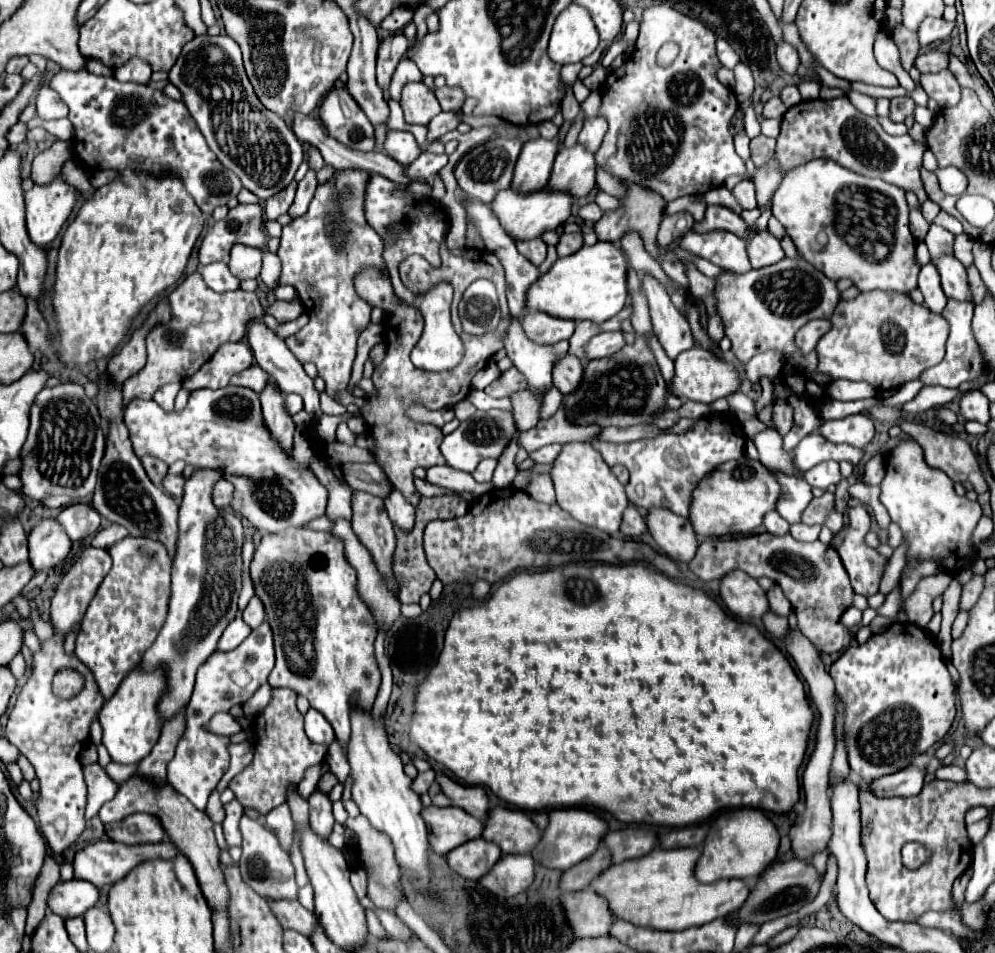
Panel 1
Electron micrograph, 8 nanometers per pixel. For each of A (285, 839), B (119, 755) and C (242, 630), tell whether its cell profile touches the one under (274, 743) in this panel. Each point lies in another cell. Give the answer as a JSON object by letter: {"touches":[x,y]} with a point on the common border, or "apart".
{"A":{"touches":[274,808]},"B":"apart","C":"apart"}

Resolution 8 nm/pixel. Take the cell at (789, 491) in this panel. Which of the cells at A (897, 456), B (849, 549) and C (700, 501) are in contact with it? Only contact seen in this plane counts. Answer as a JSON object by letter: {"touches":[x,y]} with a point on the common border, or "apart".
{"A":"apart","B":"apart","C":{"touches":[779,486]}}

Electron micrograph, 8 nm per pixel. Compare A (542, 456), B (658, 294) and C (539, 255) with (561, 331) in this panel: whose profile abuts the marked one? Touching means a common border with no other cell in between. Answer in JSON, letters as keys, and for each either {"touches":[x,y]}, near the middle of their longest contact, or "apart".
{"A":"apart","B":"apart","C":"apart"}

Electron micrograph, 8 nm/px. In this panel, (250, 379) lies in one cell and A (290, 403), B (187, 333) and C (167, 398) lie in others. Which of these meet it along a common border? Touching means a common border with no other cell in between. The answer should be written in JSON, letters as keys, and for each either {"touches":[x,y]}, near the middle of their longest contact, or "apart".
{"A":"apart","B":"apart","C":"apart"}

